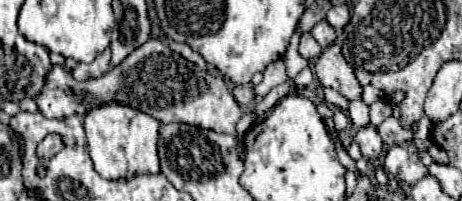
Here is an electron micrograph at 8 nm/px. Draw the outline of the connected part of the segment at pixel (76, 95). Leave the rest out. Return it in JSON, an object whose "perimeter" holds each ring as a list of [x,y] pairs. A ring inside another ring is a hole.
{"perimeter":[[[150,38],[146,44],[142,44],[142,48],[136,48],[118,68],[112,68],[104,76],[86,82],[74,80],[64,66],[54,64],[46,76],[44,88],[34,100],[46,118],[86,114],[90,108],[94,108],[94,104],[104,104],[110,100],[126,104],[128,100],[132,108],[138,108],[164,124],[182,120],[186,124],[224,134],[234,134],[234,126],[242,116],[242,110],[222,76],[188,62],[180,54],[172,52],[160,38]]]}

